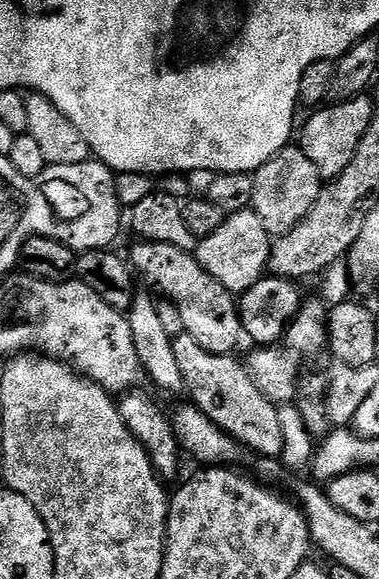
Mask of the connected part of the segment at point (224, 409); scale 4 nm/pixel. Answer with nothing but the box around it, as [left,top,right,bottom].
[173,333,283,459]

